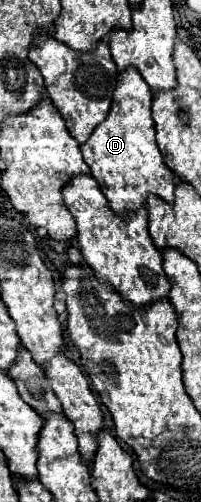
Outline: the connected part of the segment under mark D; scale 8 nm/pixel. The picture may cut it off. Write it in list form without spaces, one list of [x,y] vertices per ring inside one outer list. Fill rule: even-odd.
[[[135,70],[119,74],[117,88],[113,92],[113,104],[107,118],[95,128],[87,144],[81,146],[83,160],[91,168],[91,176],[99,182],[101,192],[107,198],[107,206],[115,214],[127,214],[147,204],[151,194],[165,202],[175,202],[175,176],[165,166],[155,142],[155,124],[151,116],[153,94]]]

